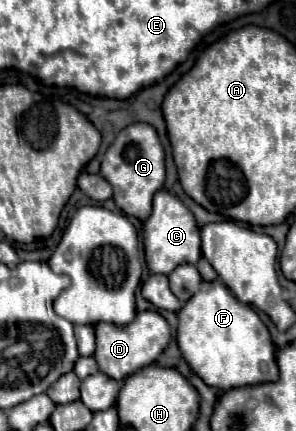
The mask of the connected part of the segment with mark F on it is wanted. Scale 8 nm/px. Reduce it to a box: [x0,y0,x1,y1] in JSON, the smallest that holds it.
[177,282,279,390]

